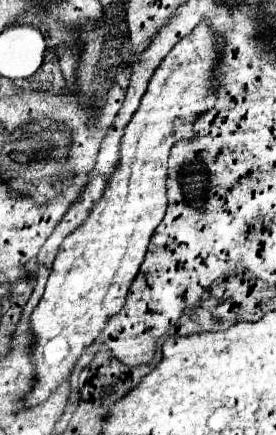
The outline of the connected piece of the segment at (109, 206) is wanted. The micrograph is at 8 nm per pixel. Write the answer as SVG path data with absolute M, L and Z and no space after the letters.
M199 25L199 29L193 29L189 37L183 37L169 51L169 55L161 61L161 65L153 73L147 93L143 95L143 101L121 139L121 165L109 179L103 199L93 207L89 219L81 227L77 227L59 247L57 259L47 281L45 295L31 315L31 331L35 335L35 343L31 347L31 361L35 365L37 385L35 389L29 391L25 403L35 405L39 401L45 401L63 381L67 381L77 359L83 355L85 349L89 349L89 345L101 333L109 317L123 309L125 295L135 275L139 273L149 239L155 227L165 217L169 151L177 141L193 137L193 123L201 117L201 113L211 109L211 105L217 99L217 87L221 83L215 79L213 65L219 63L221 43L223 39L217 33L213 33L207 25Z

